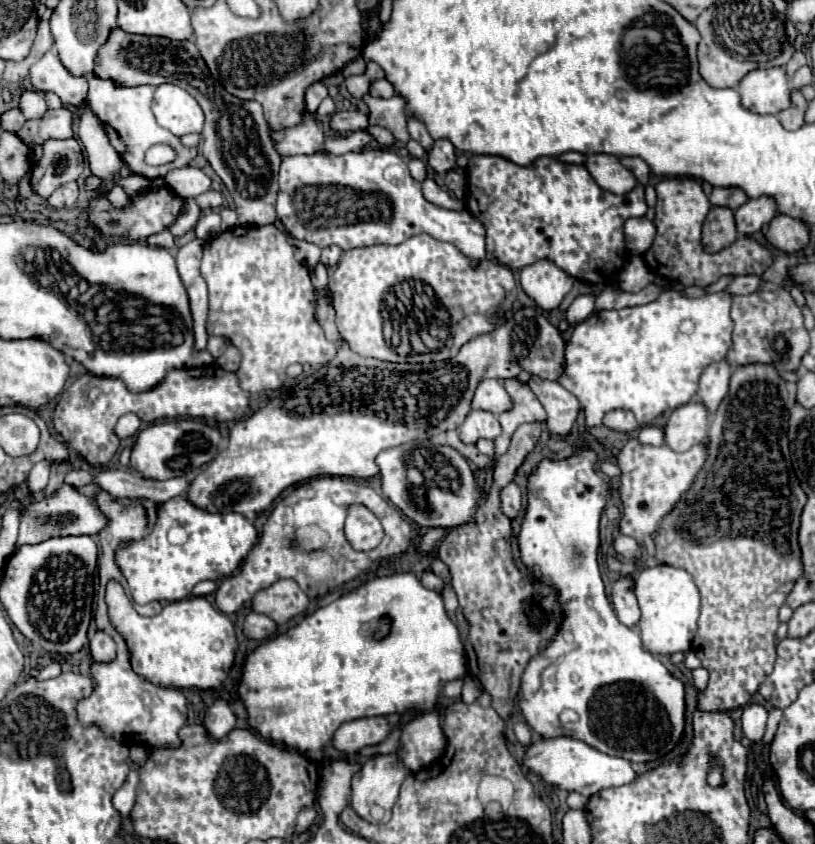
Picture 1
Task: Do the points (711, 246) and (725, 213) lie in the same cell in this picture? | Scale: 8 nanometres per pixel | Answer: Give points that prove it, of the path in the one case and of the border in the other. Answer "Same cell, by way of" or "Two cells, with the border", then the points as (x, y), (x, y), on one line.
Same cell, by way of (722, 237)

